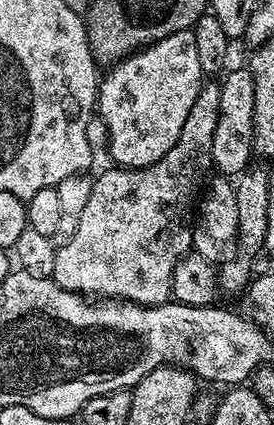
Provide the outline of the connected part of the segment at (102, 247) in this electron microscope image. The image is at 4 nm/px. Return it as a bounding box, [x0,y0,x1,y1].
[54,82,220,307]

